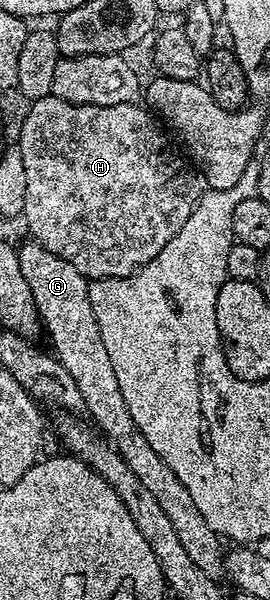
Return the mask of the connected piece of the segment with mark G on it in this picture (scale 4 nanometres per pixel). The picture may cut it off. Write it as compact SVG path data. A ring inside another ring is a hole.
M27 241L19 243L16 252L22 276L26 276L26 284L30 284L39 321L42 326L44 322L48 329L48 338L53 346L51 349L66 372L74 376L74 384L78 384L78 392L82 392L84 397L87 414L92 416L91 421L103 432L116 453L128 462L130 472L138 476L142 488L148 489L154 500L158 500L162 512L166 512L170 524L174 524L174 532L178 532L178 541L186 548L190 560L194 560L194 564L198 564L198 568L202 568L202 572L206 572L209 578L219 579L226 570L225 543L214 532L214 528L206 524L202 512L198 512L198 504L194 504L186 484L182 484L182 480L174 476L170 464L166 464L166 460L162 460L162 456L158 456L158 452L150 448L146 436L138 432L130 416L130 408L122 396L122 388L118 386L114 364L110 364L110 352L106 352L96 313L88 299L89 279L84 278L82 272L74 268L74 264L62 260L60 256L54 256L54 252L44 248L40 242Z

